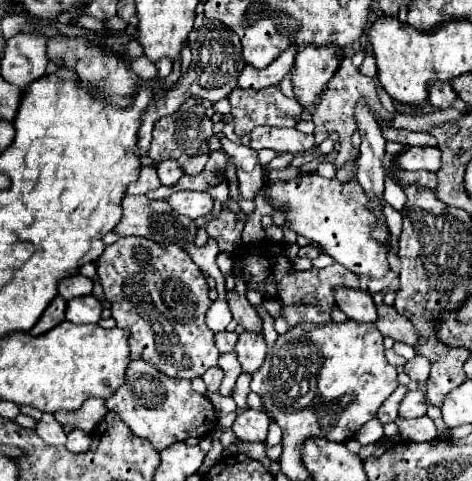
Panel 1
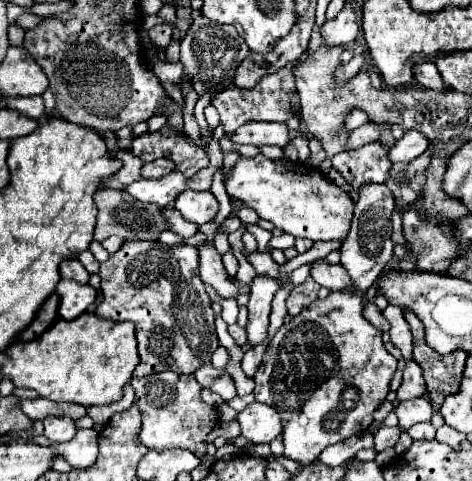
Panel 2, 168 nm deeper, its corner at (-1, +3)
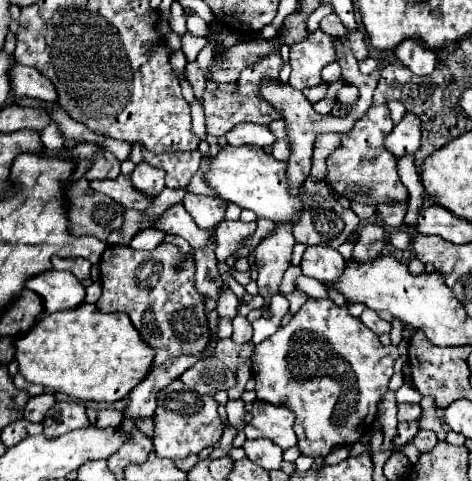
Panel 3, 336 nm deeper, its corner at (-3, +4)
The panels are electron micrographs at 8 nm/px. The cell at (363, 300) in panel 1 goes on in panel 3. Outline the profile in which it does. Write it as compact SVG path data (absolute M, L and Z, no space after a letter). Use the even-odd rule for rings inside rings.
M323 245L307 247L301 259L303 275L319 279L323 283L335 283L341 277L343 267L347 267L347 263L341 253Z

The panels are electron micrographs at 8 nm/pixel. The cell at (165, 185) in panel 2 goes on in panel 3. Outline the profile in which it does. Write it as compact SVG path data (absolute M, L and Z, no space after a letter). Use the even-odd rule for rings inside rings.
M121 175L117 179L107 179L107 181L91 181L91 187L95 191L107 193L111 199L119 201L125 207L133 207L139 211L145 211L153 203L153 197L143 197L143 193L139 193L139 189L131 185L129 175Z

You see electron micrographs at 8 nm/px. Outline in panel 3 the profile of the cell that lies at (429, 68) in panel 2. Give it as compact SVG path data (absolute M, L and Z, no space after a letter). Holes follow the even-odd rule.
M411 39L409 41L403 41L399 45L399 49L395 49L395 55L415 75L433 73L435 71L435 65L439 63L437 61L437 55L431 49L427 49L425 45L421 45L417 41L411 41Z

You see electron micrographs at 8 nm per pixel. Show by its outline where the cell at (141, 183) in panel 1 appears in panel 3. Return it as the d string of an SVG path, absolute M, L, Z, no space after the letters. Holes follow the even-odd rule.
M105 151L105 153L97 155L93 167L85 173L85 179L87 181L95 181L95 179L115 179L115 177L121 175L119 165L121 165L121 161L113 153Z

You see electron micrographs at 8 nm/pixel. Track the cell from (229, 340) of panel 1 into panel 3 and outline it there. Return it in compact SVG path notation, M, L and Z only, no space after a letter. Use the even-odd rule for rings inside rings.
M237 315L235 319L233 319L233 341L235 343L249 343L251 341L251 335L253 335L253 327L251 327L251 323L245 319L245 317L241 317L241 315Z

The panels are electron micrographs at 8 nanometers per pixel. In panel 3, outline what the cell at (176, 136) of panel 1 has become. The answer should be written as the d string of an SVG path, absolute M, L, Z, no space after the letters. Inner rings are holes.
M199 149L195 151L185 151L185 153L167 153L167 155L153 155L151 165L165 169L165 185L171 189L179 189L189 185L193 173L199 169L201 163L201 153Z

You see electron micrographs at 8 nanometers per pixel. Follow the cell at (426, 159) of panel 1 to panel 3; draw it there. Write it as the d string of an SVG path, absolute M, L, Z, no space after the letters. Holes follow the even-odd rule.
M405 113L399 125L385 139L385 149L397 159L403 155L413 155L421 147L421 121L413 113Z

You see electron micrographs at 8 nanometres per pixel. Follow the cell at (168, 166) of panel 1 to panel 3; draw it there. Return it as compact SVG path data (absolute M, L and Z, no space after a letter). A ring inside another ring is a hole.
M141 161L135 171L131 173L131 181L133 185L143 191L145 195L159 195L165 189L165 181L163 181L163 169L155 169L153 165L147 165L147 161Z

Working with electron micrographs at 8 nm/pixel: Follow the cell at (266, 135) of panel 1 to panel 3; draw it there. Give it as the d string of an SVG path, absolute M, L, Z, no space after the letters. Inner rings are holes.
M243 123L243 125L235 125L235 129L231 129L231 133L227 133L227 141L229 141L229 145L235 145L235 147L237 145L265 147L265 145L273 145L277 139L267 125Z

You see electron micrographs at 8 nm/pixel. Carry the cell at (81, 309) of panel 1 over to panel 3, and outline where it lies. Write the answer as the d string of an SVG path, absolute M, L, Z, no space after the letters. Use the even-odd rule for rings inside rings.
M51 269L39 273L27 281L27 289L41 295L47 313L69 311L85 301L85 287L75 279L73 273L67 271Z

